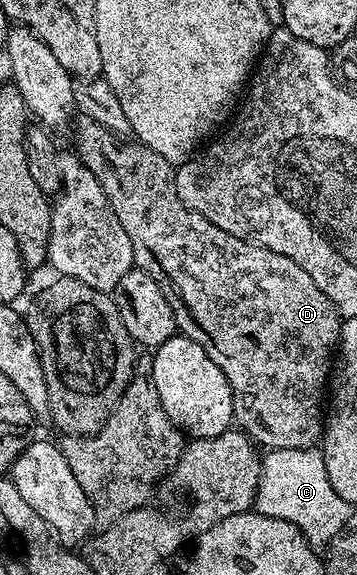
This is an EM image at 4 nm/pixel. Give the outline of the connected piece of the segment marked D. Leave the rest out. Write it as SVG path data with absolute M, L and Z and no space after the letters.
M83 120L75 138L79 141L79 150L77 149L79 161L89 168L89 172L93 172L93 176L97 176L107 197L107 203L113 208L117 220L121 220L121 228L125 228L125 233L129 236L129 244L133 244L135 266L144 270L160 285L165 300L169 302L169 308L172 309L172 314L176 318L178 333L182 337L201 344L201 348L205 348L209 360L213 360L213 364L217 364L217 368L221 368L221 372L225 372L225 380L229 380L229 388L233 396L234 421L237 423L238 429L244 431L248 438L268 451L318 447L325 429L325 403L329 398L327 377L331 374L331 349L334 346L336 349L341 338L341 315L339 309L333 304L333 300L329 300L329 296L325 296L325 292L321 292L321 288L317 288L313 276L309 276L309 272L305 272L305 268L301 268L301 264L289 260L289 256L281 256L269 248L256 246L254 242L247 242L244 238L233 236L229 232L217 228L217 224L205 220L205 216L201 216L190 210L185 204L181 204L175 187L176 167L169 160L165 160L165 156L153 152L153 148L144 146L138 140L119 137L109 128L90 120Z

